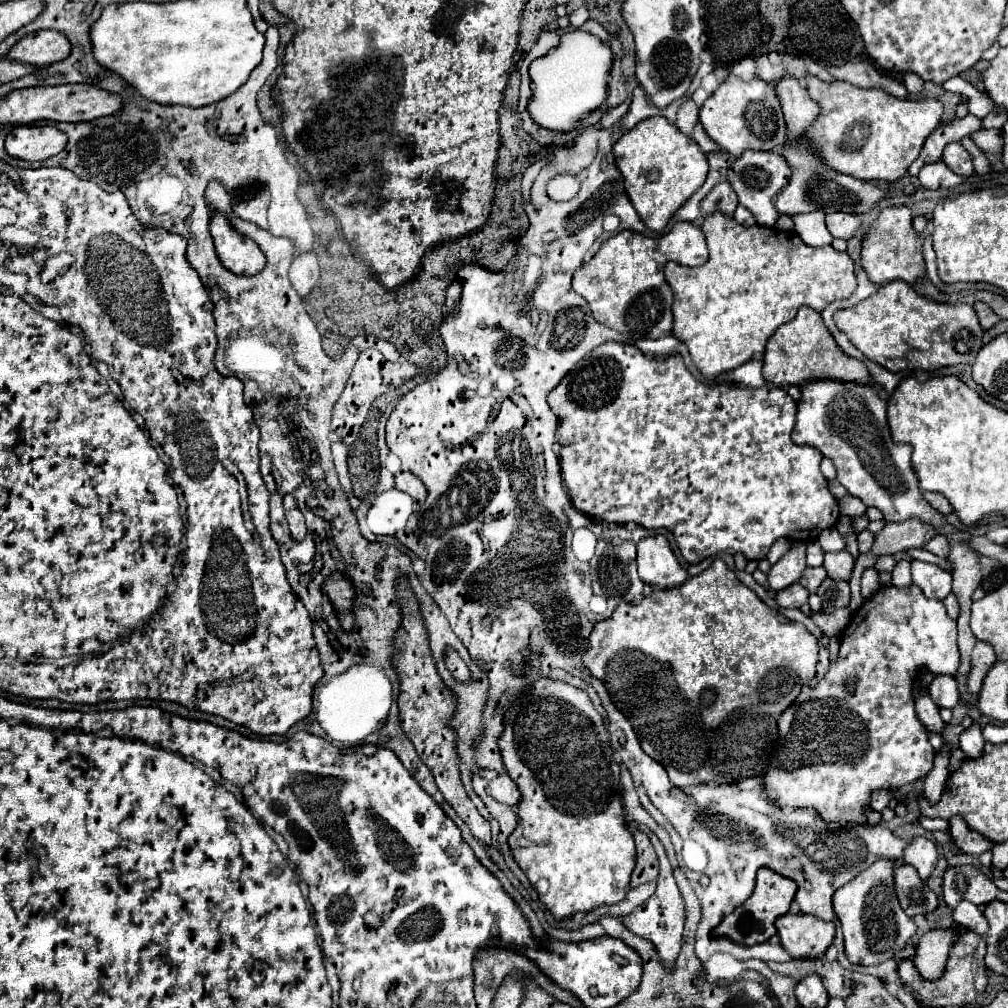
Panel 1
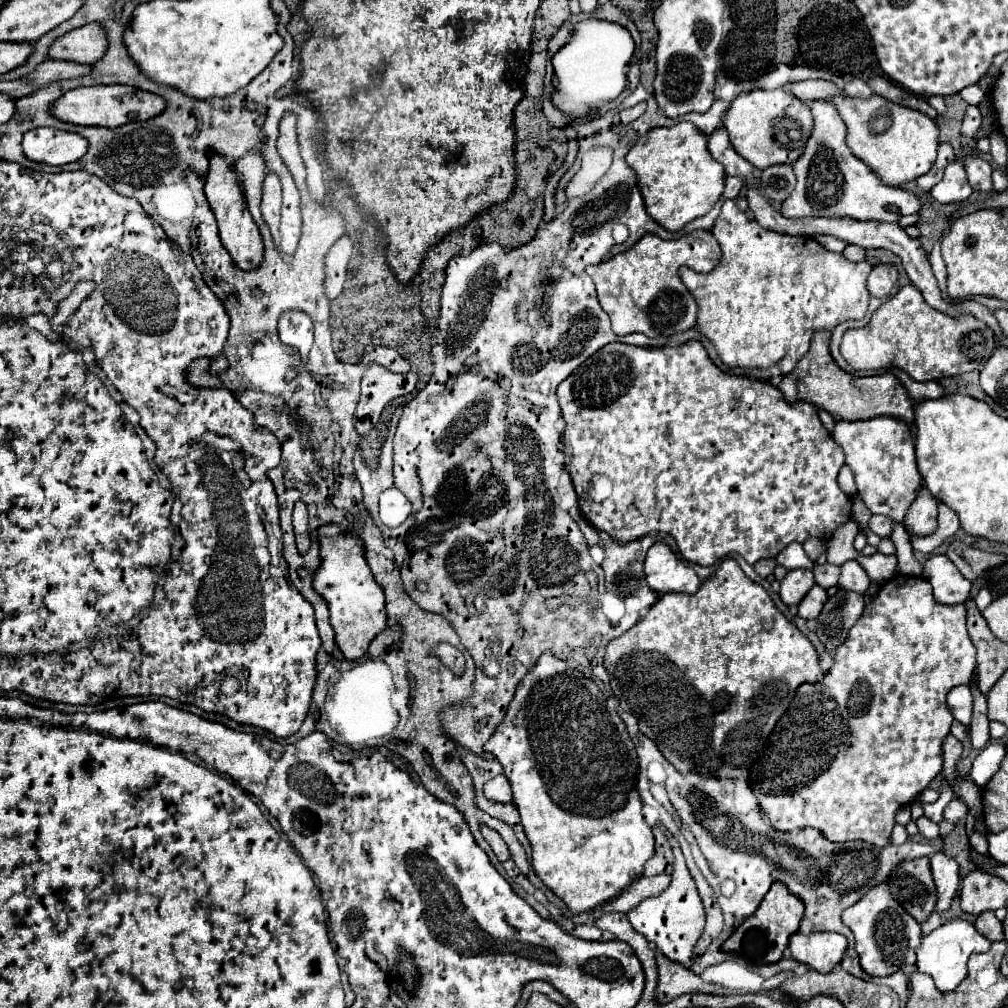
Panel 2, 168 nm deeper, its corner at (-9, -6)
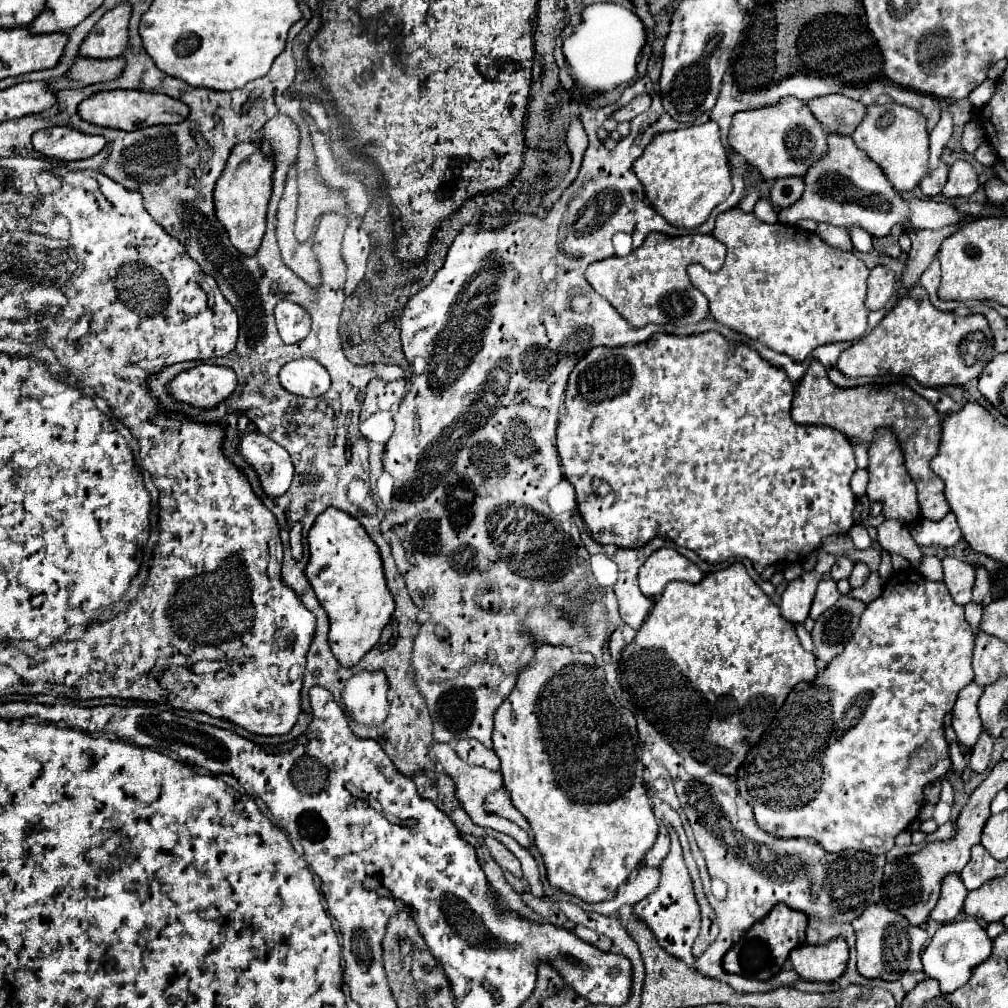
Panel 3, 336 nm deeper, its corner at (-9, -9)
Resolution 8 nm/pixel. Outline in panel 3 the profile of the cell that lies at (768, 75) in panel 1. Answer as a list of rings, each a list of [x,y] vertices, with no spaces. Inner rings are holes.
[[[828,94],[806,102],[816,120],[828,128],[828,132],[852,134],[864,118],[864,104],[842,94]]]

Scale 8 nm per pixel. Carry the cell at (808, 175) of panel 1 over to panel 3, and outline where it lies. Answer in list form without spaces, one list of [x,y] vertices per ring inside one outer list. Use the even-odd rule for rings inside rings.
[[[828,134],[828,152],[816,160],[816,164],[812,164],[812,168],[808,168],[806,176],[804,176],[804,194],[802,198],[788,206],[788,208],[782,208],[778,212],[778,222],[782,224],[796,224],[798,220],[804,220],[804,218],[810,218],[814,222],[826,222],[826,224],[832,224],[832,226],[844,226],[844,228],[850,228],[850,226],[856,226],[860,224],[860,228],[868,230],[872,236],[886,236],[892,226],[900,224],[912,224],[914,228],[930,228],[930,230],[936,230],[936,228],[944,228],[944,226],[950,226],[950,224],[956,224],[964,214],[956,212],[952,206],[948,204],[940,204],[940,202],[934,202],[934,200],[920,200],[920,198],[910,198],[910,200],[904,200],[900,198],[900,194],[896,194],[896,190],[892,188],[890,180],[884,176],[884,172],[864,156],[864,150],[856,148],[854,140],[850,136],[832,136]]]

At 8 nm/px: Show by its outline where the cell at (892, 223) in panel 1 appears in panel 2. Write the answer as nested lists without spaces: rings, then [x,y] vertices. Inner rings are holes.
[[[876,265],[868,275],[866,287],[872,297],[884,299],[892,293],[892,287],[896,285],[896,281],[898,281],[898,271],[894,265]]]

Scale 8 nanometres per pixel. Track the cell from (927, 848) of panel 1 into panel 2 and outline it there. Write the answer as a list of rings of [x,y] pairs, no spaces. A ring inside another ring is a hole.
[[[938,851],[932,859],[932,875],[934,875],[934,883],[936,883],[936,891],[938,891],[938,903],[936,903],[936,911],[946,911],[952,905],[952,899],[958,895],[958,883],[960,883],[960,875],[958,875],[958,863],[948,857],[946,853]]]

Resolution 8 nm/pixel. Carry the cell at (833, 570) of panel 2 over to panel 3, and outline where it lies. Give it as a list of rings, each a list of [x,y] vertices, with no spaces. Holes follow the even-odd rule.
[[[838,558],[838,562],[830,570],[830,576],[832,576],[834,582],[838,582],[842,578],[848,578],[850,572],[852,572],[852,568],[854,568],[854,564],[848,558]]]

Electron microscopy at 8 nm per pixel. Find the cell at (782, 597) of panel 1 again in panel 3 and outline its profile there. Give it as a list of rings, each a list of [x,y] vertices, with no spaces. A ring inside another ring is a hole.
[[[822,580],[818,584],[814,602],[812,602],[812,610],[810,610],[810,618],[816,620],[824,610],[828,610],[836,600],[840,598],[840,592],[836,588],[836,584],[832,580]]]

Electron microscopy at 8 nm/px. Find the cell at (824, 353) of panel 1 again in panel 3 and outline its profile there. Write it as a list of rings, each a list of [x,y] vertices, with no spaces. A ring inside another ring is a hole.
[[[812,360],[808,372],[796,386],[792,400],[792,420],[798,424],[826,424],[858,442],[870,442],[876,428],[890,426],[904,450],[906,470],[918,488],[922,516],[926,520],[940,520],[940,516],[948,514],[950,508],[944,498],[944,484],[938,476],[932,476],[930,470],[930,460],[936,456],[940,442],[940,416],[936,414],[934,406],[926,398],[918,396],[910,386],[886,384],[880,386],[880,394],[878,390],[872,392],[870,386],[836,388],[836,384],[828,380],[826,368],[820,364],[820,360]]]

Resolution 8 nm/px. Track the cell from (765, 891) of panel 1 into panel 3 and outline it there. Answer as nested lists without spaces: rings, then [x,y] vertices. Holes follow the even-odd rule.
[[[776,904],[768,916],[764,916],[760,922],[756,922],[744,936],[726,952],[724,956],[724,970],[732,974],[740,974],[744,978],[756,978],[756,980],[770,980],[776,976],[788,958],[790,950],[802,946],[806,942],[806,916],[798,910],[788,908],[786,904]]]

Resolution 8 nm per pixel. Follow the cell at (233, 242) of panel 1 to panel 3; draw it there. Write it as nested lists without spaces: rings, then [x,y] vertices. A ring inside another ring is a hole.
[[[244,142],[232,148],[226,168],[214,188],[216,216],[224,224],[232,246],[244,256],[254,256],[258,252],[266,230],[266,204],[272,190],[272,170],[274,162],[270,154],[262,152],[260,142]]]

